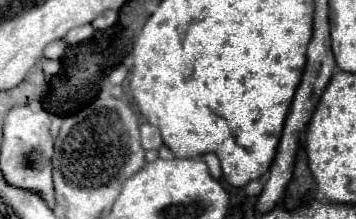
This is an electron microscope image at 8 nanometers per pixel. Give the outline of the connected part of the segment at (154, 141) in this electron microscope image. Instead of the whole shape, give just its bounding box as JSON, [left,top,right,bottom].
[140,123,162,151]

